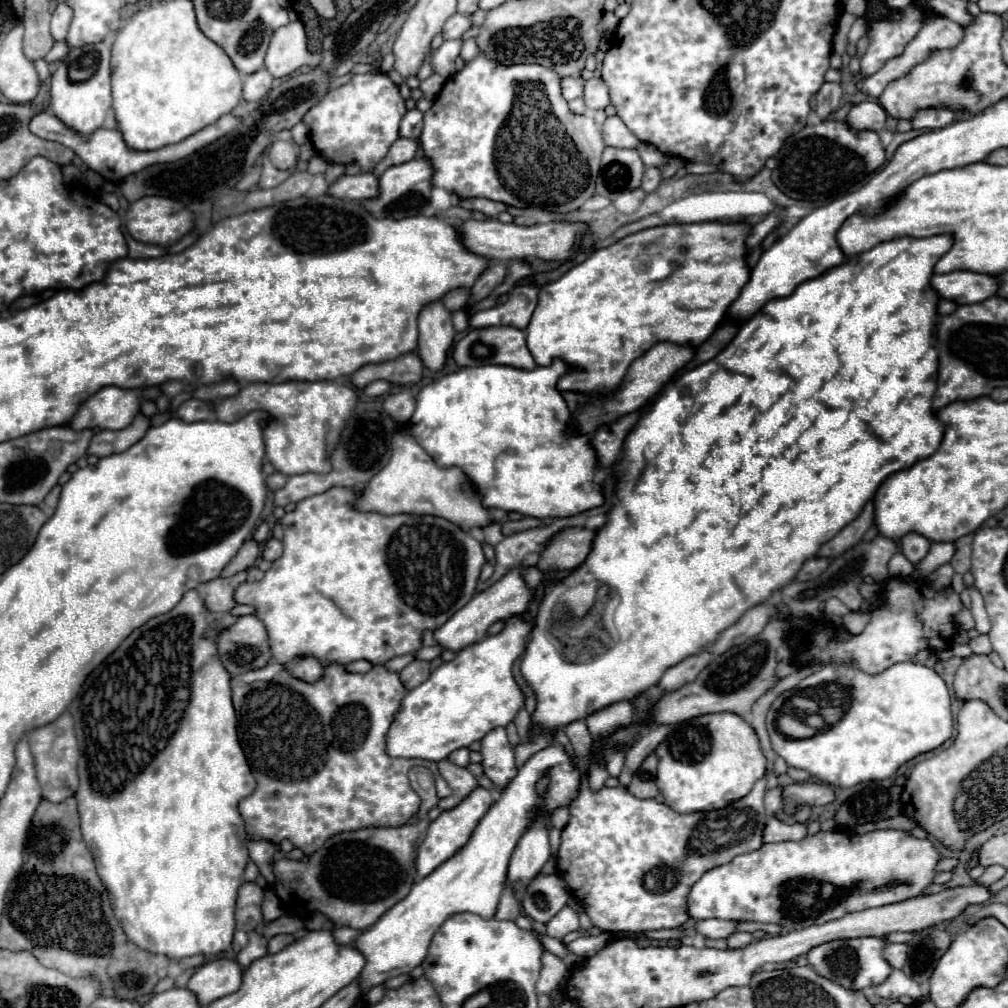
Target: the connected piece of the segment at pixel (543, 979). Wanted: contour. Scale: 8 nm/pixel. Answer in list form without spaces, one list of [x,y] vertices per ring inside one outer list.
[[[543,952],[541,962],[543,962],[543,968],[541,968],[541,976],[537,980],[537,992],[549,994],[561,982],[561,978],[567,974],[567,966],[563,964],[561,958],[557,958],[551,952]]]

